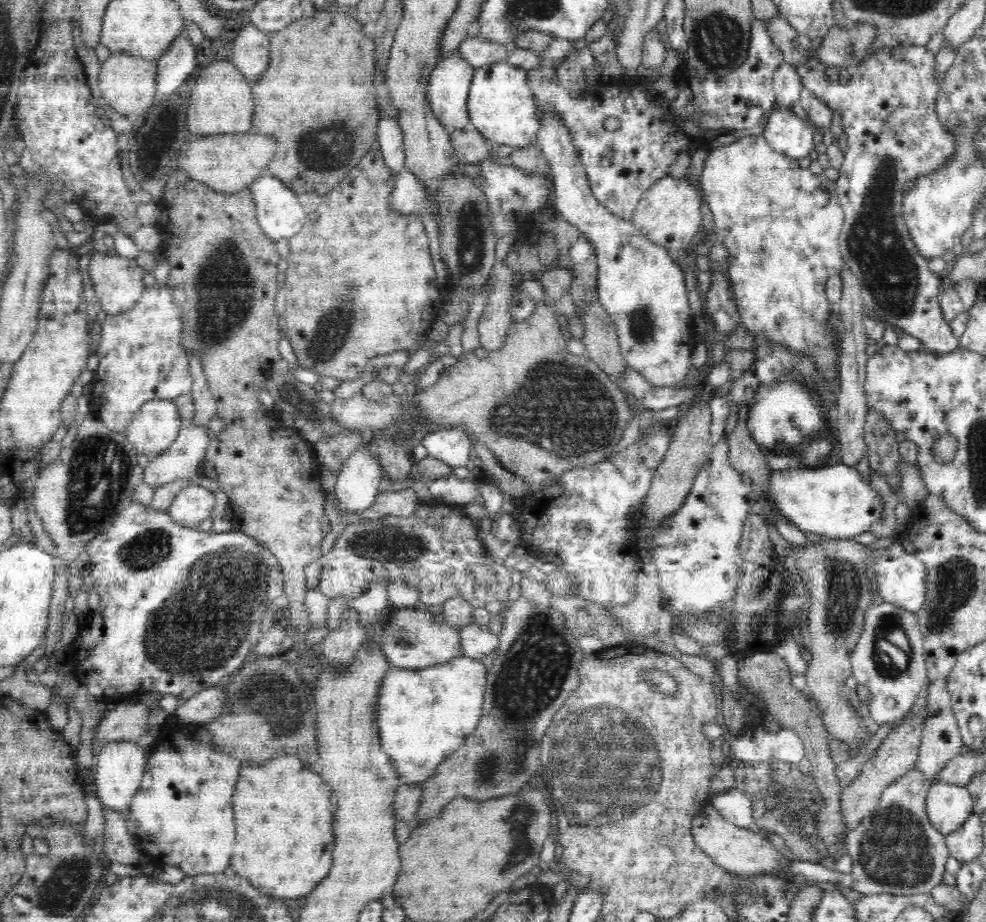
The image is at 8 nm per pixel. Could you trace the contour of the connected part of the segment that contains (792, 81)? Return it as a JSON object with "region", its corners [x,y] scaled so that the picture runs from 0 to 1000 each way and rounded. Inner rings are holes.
{"region":[[[795,68],[785,77],[784,97],[787,102],[788,116],[801,117],[805,111],[811,108],[815,98],[812,85],[802,69]]]}

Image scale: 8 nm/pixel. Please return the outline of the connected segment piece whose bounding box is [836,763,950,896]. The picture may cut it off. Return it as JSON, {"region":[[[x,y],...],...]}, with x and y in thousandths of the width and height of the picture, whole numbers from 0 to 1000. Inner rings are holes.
{"region":[[[929,828],[921,839],[911,844],[896,858],[890,876],[858,905],[857,920],[865,937],[862,947],[848,948],[850,958],[875,971],[899,969],[925,972],[925,970],[944,969],[947,961],[956,957],[957,937],[963,930],[963,924],[959,919],[958,907],[945,896],[939,882],[939,868],[944,850],[945,847],[932,835],[932,829]]]}

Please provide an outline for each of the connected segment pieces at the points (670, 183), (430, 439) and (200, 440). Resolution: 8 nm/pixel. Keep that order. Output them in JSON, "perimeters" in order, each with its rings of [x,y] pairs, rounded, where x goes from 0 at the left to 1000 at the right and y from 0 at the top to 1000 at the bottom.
{"perimeters":[[[[675,190],[662,197],[651,211],[641,240],[657,260],[683,273],[697,268],[711,251],[713,242],[710,221],[709,209],[702,204],[700,197]]],[[[461,462],[438,466],[428,477],[428,484],[434,493],[460,507],[475,503],[480,485],[472,466]]],[[[189,460],[172,486],[152,496],[146,508],[145,522],[155,528],[161,528],[176,521],[192,521],[196,514],[204,513],[204,503],[217,471],[211,471],[210,461]]]]}

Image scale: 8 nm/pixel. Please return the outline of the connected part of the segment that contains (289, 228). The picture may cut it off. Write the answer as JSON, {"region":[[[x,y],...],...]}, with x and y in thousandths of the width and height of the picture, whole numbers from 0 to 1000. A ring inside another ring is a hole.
{"region":[[[272,187],[267,188],[268,191],[262,191],[252,206],[258,211],[258,223],[260,236],[266,249],[279,261],[283,259],[298,256],[306,249],[310,243],[311,230],[302,217],[302,209],[294,206],[282,192]]]}

